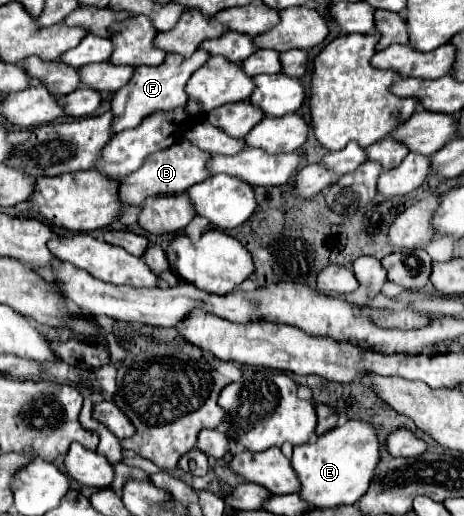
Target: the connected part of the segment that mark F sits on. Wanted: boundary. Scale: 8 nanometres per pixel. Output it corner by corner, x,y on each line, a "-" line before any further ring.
196,51
192,57
182,59
180,55
166,55
164,63
156,67
134,67
134,75
120,91
116,91
110,99
110,111
112,111
112,133
120,133
132,127
138,127
148,115
156,111
172,111
176,107
184,107
188,101
188,95
184,91
186,81
190,75
204,65
208,59
206,51

